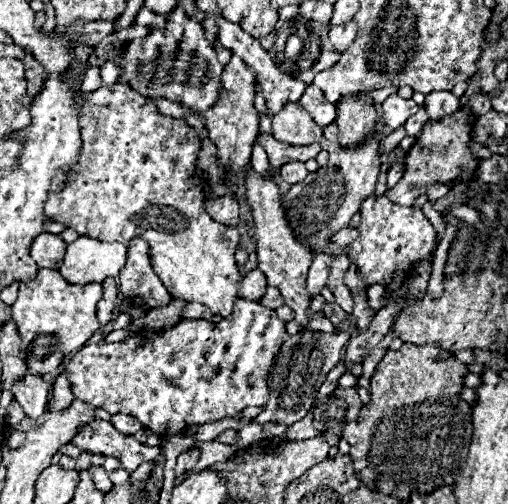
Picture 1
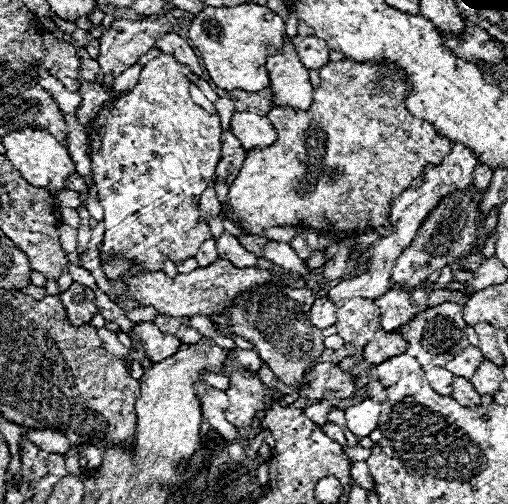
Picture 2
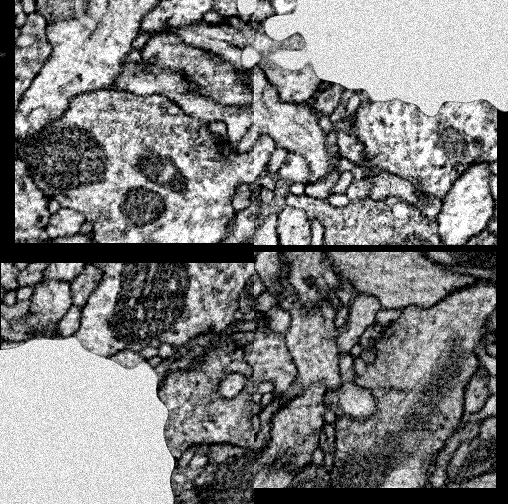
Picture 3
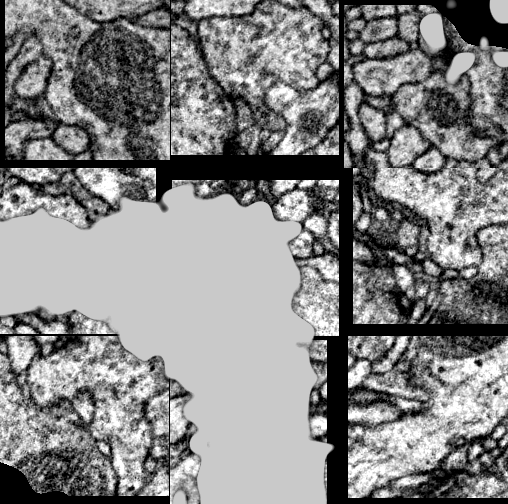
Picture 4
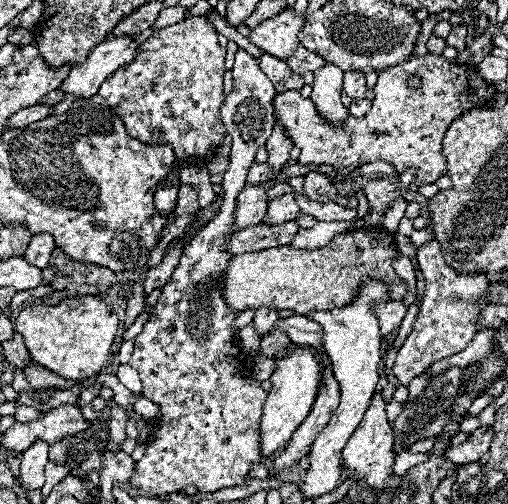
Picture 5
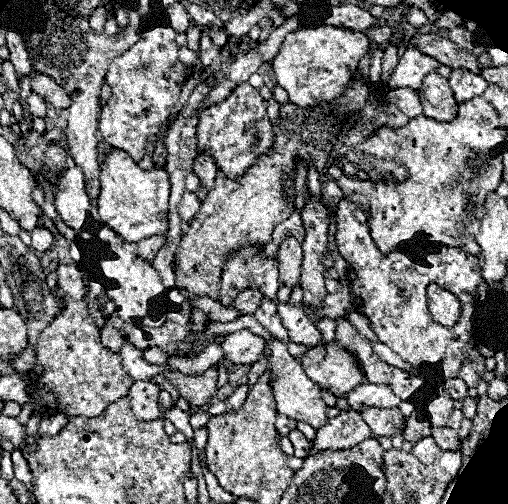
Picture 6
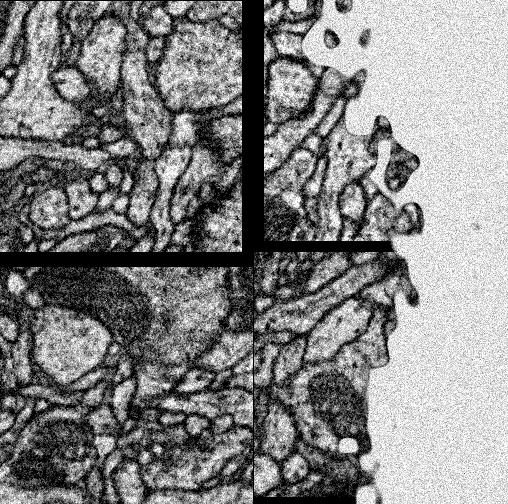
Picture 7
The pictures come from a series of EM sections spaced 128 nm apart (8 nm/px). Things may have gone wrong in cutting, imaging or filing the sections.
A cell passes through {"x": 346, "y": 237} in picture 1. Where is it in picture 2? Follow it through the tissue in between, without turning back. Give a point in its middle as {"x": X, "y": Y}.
{"x": 249, "y": 361}

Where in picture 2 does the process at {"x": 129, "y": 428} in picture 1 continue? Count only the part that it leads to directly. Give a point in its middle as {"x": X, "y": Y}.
{"x": 123, "y": 83}

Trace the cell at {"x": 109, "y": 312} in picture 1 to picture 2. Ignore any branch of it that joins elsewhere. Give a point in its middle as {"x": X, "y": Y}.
{"x": 263, "y": 100}

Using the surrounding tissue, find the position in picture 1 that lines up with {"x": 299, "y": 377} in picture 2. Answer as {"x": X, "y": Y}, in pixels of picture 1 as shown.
{"x": 365, "y": 179}

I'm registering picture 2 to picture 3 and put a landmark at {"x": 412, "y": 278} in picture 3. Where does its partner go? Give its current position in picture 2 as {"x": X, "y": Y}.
{"x": 173, "y": 407}

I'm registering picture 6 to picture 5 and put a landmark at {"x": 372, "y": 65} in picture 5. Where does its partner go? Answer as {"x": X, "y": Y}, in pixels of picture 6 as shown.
{"x": 308, "y": 466}

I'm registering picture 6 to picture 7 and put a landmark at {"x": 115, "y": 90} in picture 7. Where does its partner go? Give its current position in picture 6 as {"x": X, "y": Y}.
{"x": 106, "y": 297}

